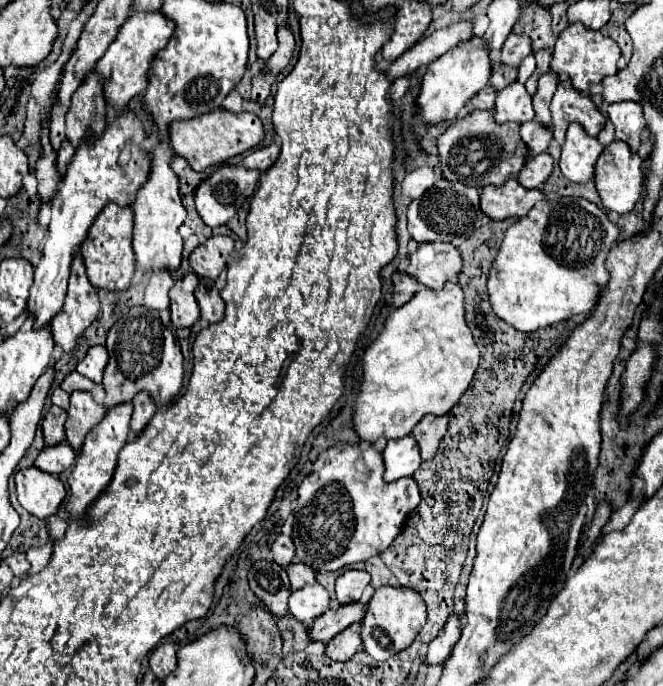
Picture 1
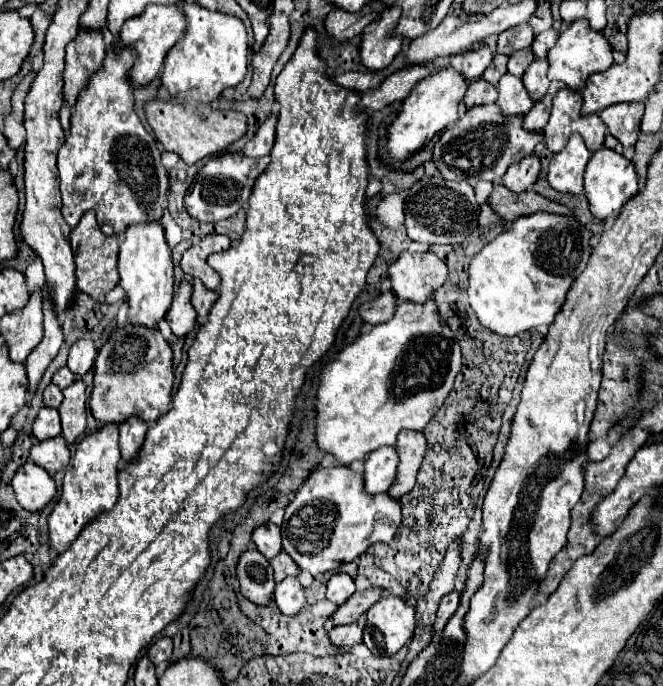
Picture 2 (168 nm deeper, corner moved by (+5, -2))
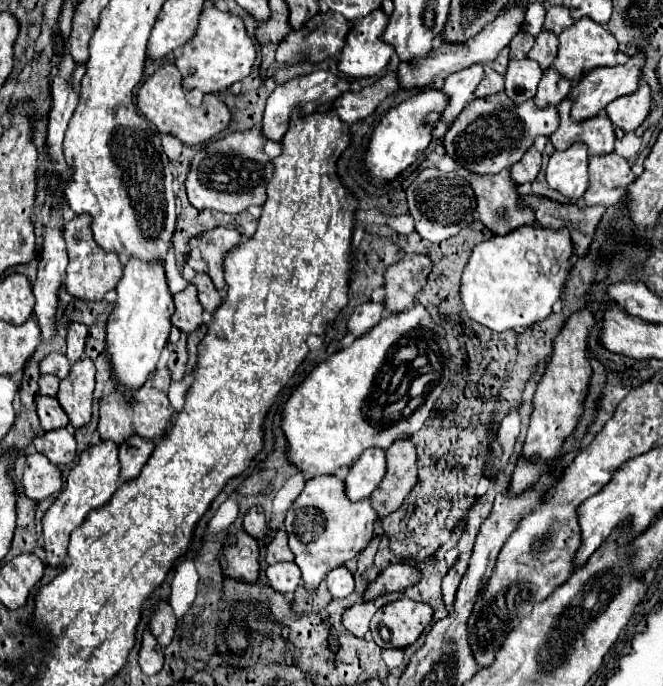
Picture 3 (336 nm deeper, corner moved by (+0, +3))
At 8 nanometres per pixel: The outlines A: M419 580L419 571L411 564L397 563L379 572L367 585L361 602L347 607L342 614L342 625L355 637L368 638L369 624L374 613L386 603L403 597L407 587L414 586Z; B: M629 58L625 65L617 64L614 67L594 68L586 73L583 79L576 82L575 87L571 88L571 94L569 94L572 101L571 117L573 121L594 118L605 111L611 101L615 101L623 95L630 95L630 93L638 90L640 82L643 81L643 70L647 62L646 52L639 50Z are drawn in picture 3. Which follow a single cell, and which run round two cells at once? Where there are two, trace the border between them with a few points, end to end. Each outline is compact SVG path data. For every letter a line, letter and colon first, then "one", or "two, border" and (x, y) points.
A: two, border (402, 592), (395, 591), (380, 595), (369, 601), (362, 601)
B: one

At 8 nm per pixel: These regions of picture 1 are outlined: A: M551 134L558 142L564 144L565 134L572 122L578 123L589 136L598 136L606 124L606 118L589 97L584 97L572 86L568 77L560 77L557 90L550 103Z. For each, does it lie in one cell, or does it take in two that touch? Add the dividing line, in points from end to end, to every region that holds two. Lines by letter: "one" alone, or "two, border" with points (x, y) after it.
A: one

